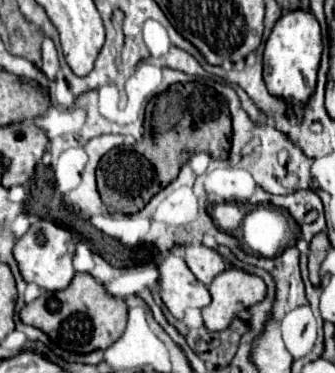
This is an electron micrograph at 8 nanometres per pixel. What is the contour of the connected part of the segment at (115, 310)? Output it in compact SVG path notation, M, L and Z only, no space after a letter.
M75 273L71 285L61 291L43 291L35 301L27 303L21 313L21 321L43 329L67 351L89 353L93 349L107 349L125 331L127 303L109 295L101 281L89 273Z

